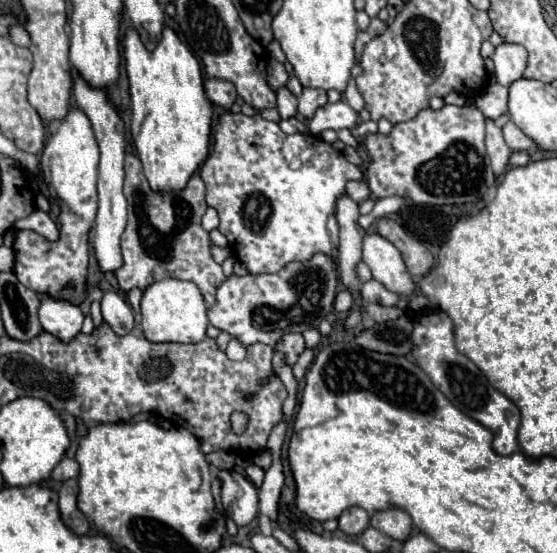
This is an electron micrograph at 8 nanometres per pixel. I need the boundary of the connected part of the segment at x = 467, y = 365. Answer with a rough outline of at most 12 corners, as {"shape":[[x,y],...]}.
{"shape":[[417,316],[411,354],[493,450],[519,452],[521,414],[457,352],[453,320]]}

